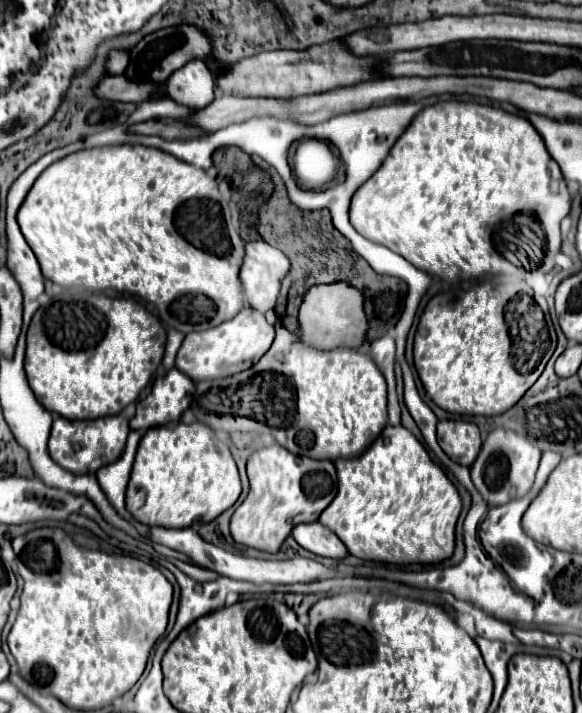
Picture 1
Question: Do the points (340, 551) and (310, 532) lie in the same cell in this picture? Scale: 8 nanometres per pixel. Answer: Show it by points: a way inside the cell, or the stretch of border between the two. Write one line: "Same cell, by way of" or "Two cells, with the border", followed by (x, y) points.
Same cell, by way of (325, 542)

